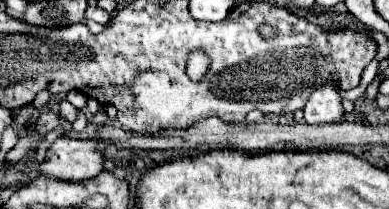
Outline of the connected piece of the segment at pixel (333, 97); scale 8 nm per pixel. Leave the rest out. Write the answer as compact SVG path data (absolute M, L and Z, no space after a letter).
M329 77L319 89L313 91L305 105L305 121L307 123L337 123L343 117L339 85Z

